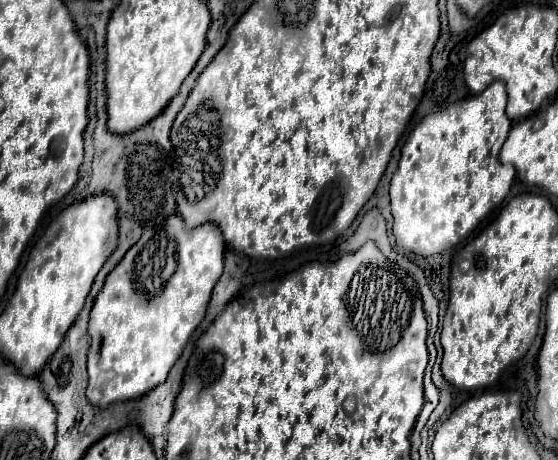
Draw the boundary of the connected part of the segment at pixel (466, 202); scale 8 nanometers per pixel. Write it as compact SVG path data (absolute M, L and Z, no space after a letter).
M493 81L483 93L461 99L443 111L425 115L421 123L411 131L407 143L401 149L399 167L389 187L393 235L399 247L423 257L451 249L459 241L463 241L467 233L471 233L489 211L503 203L515 177L515 169L499 161L499 149L511 129L505 107L507 87L503 81Z

